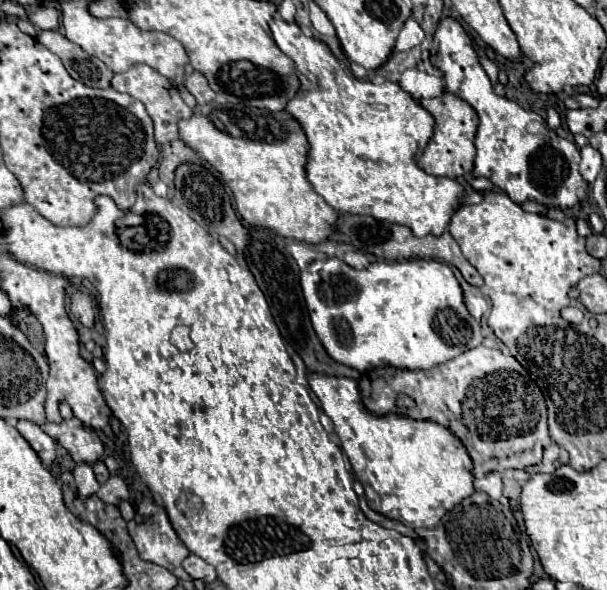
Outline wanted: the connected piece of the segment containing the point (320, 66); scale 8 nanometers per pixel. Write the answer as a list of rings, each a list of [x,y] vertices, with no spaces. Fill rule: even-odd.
[[[273,17],[269,29],[277,47],[289,59],[293,59],[301,81],[301,89],[287,103],[285,111],[301,123],[307,135],[309,153],[305,171],[311,187],[335,211],[371,215],[379,221],[405,225],[413,231],[415,237],[425,237],[427,233],[443,233],[443,229],[447,229],[449,225],[451,215],[459,209],[459,199],[465,195],[465,191],[455,179],[433,177],[417,167],[417,159],[433,133],[435,121],[431,121],[431,115],[397,83],[383,81],[381,85],[377,85],[371,81],[359,81],[339,69],[339,61],[333,57],[329,47],[315,37],[303,35],[299,25],[287,23],[281,17]]]

